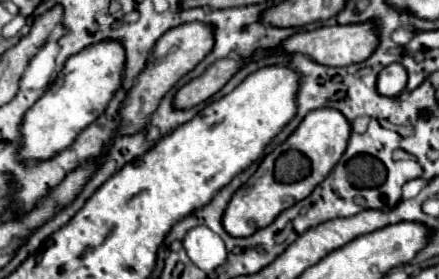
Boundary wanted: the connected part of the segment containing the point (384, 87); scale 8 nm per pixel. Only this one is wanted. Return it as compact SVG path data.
M389 64L377 76L377 92L381 96L397 96L407 84L407 72L401 64Z

